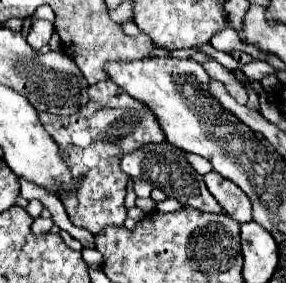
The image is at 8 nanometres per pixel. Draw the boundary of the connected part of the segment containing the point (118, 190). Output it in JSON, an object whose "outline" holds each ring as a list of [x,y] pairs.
{"outline":[[[107,80],[93,84],[89,86],[89,94],[91,102],[83,110],[79,110],[79,114],[55,116],[49,112],[41,112],[39,120],[49,136],[57,142],[59,154],[71,170],[75,194],[61,194],[61,202],[69,214],[69,220],[75,226],[85,228],[93,236],[97,236],[107,226],[123,226],[127,218],[127,208],[123,200],[129,176],[123,174],[119,166],[121,156],[137,150],[137,146],[143,146],[147,142],[165,142],[165,136],[151,108],[131,98],[115,82]]]}

